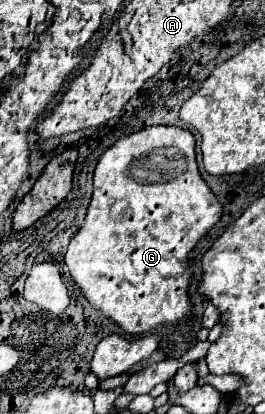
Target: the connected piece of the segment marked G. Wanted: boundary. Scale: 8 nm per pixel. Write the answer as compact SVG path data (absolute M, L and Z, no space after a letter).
M171 125L145 127L145 129L141 129L141 131L133 133L133 135L127 135L123 139L119 139L113 147L109 147L99 157L97 167L95 167L95 173L93 173L93 195L91 195L91 203L87 207L85 225L71 239L67 251L65 251L63 261L69 267L69 273L71 273L73 281L77 283L77 287L81 289L83 297L95 309L99 309L105 317L113 319L129 335L149 333L149 331L153 331L157 327L163 327L163 325L183 325L187 321L189 313L191 313L191 301L189 301L189 295L187 295L189 281L191 281L189 253L197 245L197 241L219 221L219 217L221 217L221 205L219 205L217 197L213 195L213 191L207 187L207 183L201 179L199 169L197 169L197 161L195 161L195 137L191 135L191 131L181 129L181 127L171 127Z

